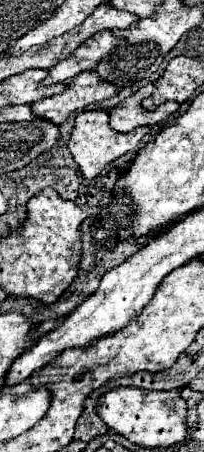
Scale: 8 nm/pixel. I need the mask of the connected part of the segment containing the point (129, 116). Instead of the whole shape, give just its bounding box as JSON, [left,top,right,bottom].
[110,84,180,132]

